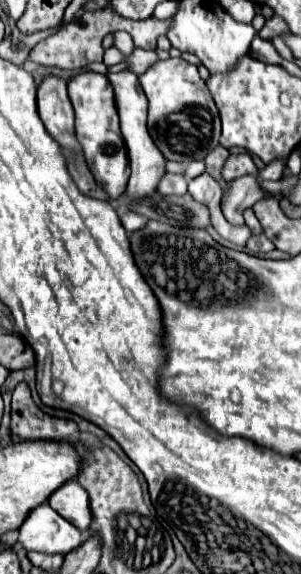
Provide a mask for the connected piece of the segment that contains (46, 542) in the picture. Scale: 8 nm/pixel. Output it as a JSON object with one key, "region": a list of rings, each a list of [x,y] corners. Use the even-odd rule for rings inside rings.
{"region":[[[48,502],[34,508],[20,526],[18,542],[26,550],[68,554],[82,544],[82,532],[54,512]]]}

